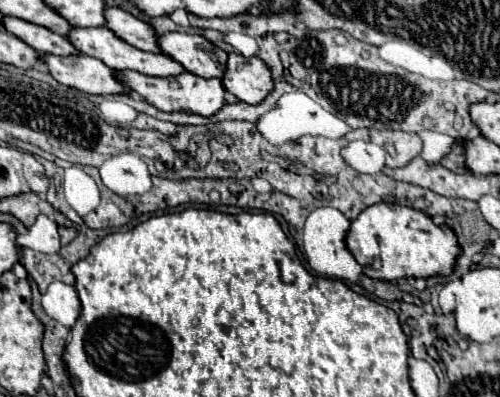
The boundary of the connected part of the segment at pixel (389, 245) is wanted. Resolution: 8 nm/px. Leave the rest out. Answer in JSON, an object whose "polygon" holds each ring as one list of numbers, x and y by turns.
{"polygon":[[387,202,365,208,351,222,347,248,361,264,365,276,389,282,401,278,449,276,455,270,455,258,459,256,459,242,451,228,433,224,433,220,421,210]]}

